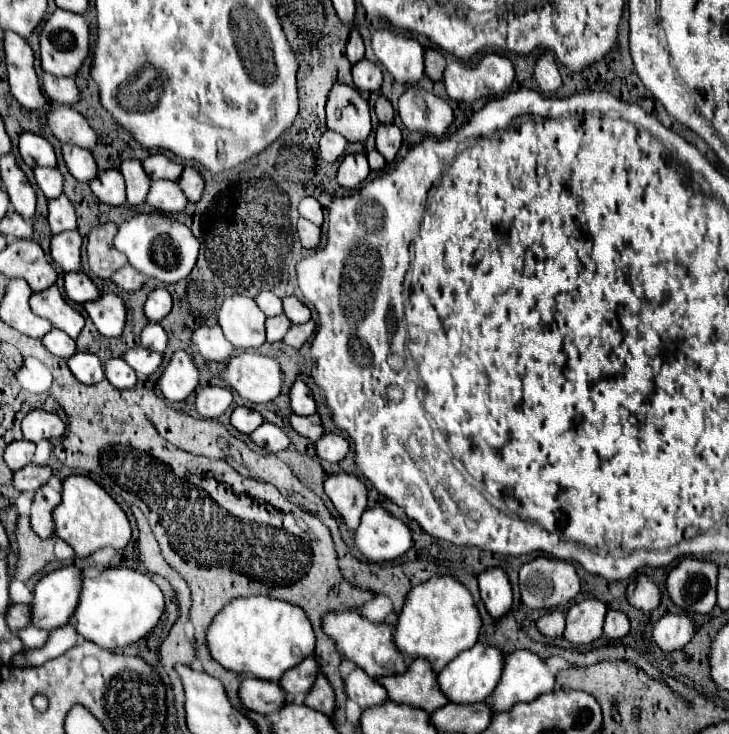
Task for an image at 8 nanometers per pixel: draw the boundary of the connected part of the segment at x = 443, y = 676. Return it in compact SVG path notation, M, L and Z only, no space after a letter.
M478 641L472 649L462 651L454 661L450 661L438 673L438 683L444 695L452 703L476 703L476 701L484 701L490 695L490 691L494 691L502 675L502 667L504 667L504 651L486 641Z

